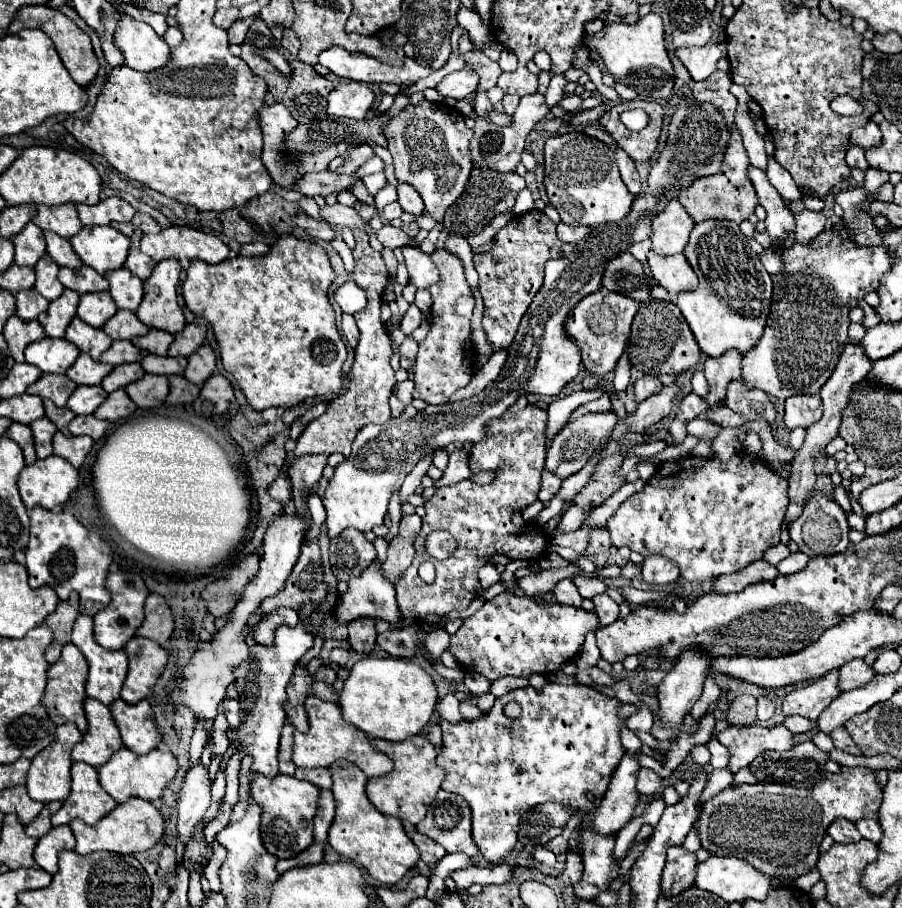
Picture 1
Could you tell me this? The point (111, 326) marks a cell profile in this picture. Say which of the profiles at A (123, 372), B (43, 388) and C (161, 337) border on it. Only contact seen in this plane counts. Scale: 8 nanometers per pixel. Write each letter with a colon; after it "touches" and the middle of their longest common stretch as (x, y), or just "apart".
A: apart
B: apart
C: touches (140, 335)

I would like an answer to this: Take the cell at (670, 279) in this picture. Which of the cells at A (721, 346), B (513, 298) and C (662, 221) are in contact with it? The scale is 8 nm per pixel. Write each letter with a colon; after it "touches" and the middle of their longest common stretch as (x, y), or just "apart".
A: touches (694, 272)
B: apart
C: touches (665, 255)

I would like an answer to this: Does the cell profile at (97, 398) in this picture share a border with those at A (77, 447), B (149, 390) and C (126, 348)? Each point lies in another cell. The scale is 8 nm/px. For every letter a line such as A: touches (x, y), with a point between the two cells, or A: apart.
A: apart
B: apart
C: apart

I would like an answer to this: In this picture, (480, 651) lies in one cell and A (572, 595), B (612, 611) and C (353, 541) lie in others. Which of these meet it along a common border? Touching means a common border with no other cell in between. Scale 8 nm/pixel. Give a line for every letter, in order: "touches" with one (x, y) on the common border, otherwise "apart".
A: touches (564, 604)
B: touches (597, 617)
C: apart

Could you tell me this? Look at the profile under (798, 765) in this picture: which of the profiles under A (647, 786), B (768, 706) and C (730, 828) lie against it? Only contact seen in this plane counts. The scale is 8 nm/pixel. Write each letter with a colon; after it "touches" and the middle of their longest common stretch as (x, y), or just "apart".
A: apart
B: apart
C: touches (792, 784)

